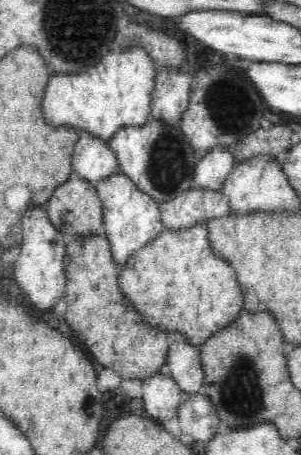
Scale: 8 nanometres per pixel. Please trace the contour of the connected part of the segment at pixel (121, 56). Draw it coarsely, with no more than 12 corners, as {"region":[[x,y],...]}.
{"region":[[110,53],[50,72],[42,115],[108,144],[150,118],[154,63]]}

